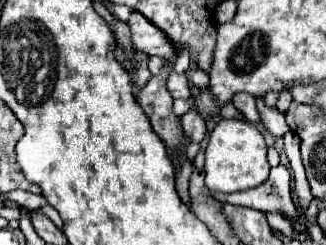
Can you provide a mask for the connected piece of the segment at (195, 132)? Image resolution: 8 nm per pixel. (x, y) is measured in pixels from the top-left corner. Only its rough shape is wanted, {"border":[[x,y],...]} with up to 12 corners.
{"border":[[195,111],[181,117],[189,141],[201,143],[205,121]]}

